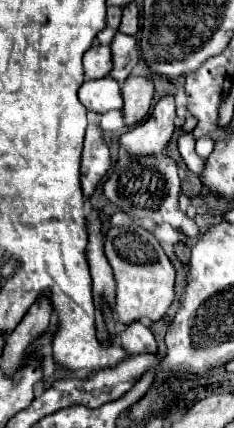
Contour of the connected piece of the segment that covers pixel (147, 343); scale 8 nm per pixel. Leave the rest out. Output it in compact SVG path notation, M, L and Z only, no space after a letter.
M133 323L129 325L121 337L121 347L125 349L127 355L139 355L139 353L157 353L157 343L153 333L149 331L149 327L141 325L141 323Z

